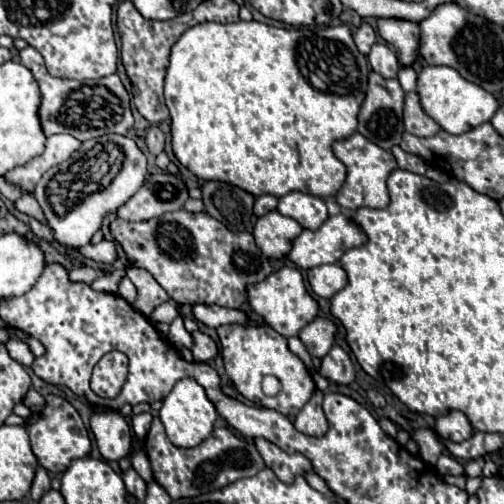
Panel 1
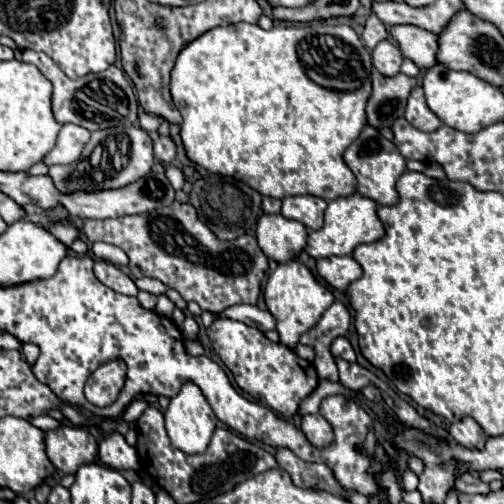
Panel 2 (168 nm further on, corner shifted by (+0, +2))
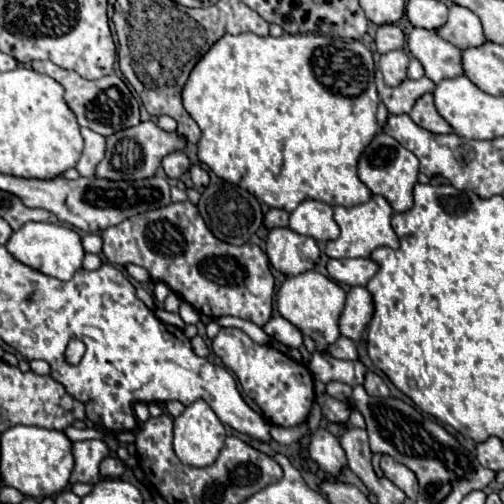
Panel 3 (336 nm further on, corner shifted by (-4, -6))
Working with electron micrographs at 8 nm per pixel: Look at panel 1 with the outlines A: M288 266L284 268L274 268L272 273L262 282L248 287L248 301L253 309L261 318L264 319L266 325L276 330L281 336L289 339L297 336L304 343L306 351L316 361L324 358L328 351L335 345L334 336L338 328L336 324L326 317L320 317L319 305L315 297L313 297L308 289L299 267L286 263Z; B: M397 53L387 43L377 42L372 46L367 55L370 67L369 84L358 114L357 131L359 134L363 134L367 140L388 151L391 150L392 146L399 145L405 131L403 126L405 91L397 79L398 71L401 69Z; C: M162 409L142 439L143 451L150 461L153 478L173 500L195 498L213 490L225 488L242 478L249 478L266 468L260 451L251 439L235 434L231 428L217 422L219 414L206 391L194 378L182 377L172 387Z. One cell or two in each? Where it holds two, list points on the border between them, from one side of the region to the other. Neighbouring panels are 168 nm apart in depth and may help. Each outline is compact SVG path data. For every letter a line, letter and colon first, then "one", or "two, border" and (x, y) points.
A: two, border (319, 315), (312, 319), (298, 333), (299, 336)
B: two, border (370, 70), (376, 71), (386, 78), (396, 78)
C: two, border (158, 415), (165, 434), (178, 447), (188, 448), (199, 444), (216, 424)

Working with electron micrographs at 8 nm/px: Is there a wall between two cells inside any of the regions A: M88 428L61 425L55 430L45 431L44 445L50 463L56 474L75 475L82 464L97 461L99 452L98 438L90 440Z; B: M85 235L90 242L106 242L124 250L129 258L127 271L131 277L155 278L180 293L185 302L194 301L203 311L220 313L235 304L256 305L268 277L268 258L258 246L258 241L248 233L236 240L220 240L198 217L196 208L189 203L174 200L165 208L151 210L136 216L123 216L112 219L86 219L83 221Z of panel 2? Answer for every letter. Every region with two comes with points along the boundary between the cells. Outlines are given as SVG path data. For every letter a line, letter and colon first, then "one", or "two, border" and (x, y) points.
A: one
B: one

